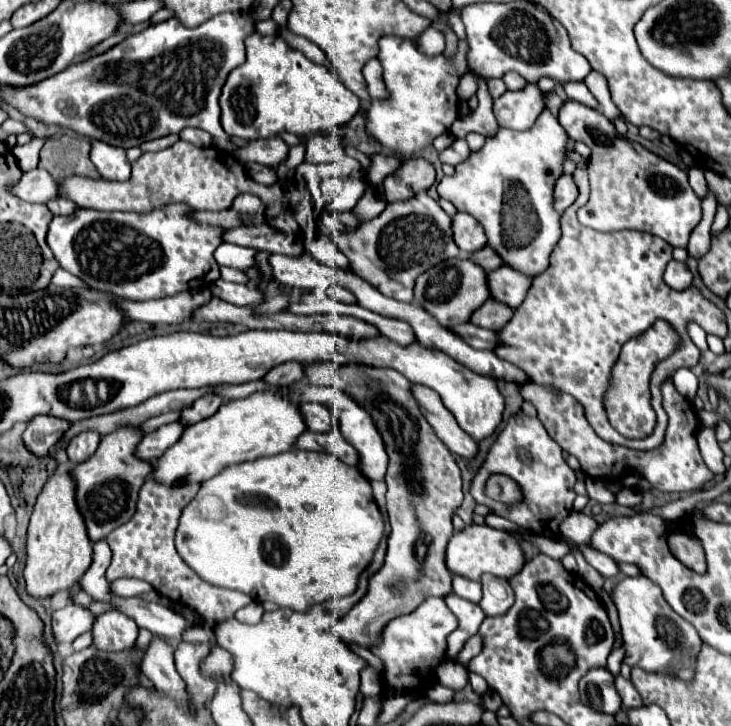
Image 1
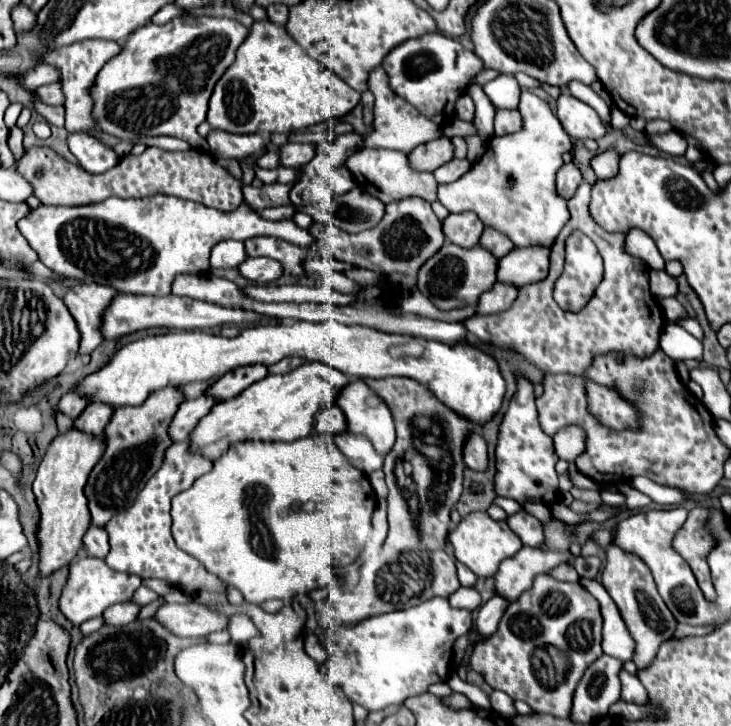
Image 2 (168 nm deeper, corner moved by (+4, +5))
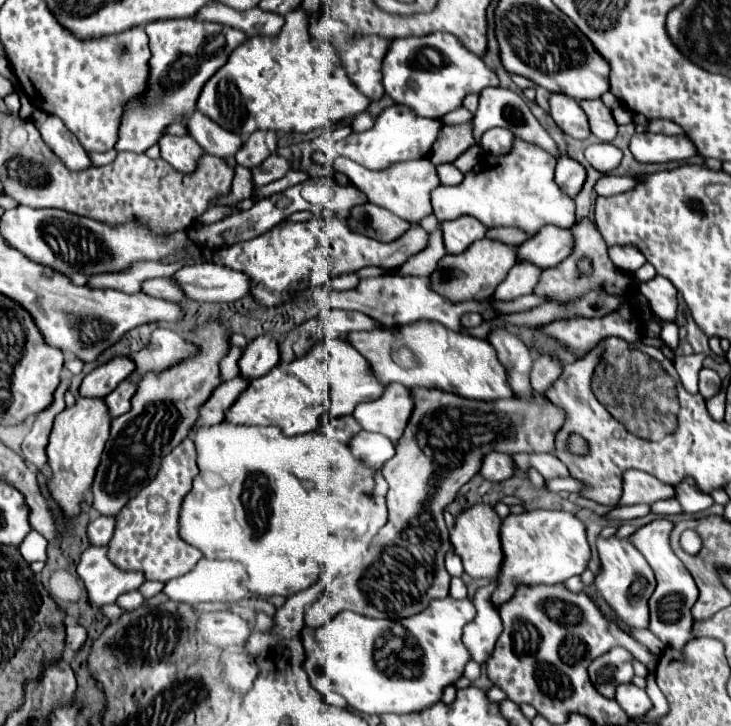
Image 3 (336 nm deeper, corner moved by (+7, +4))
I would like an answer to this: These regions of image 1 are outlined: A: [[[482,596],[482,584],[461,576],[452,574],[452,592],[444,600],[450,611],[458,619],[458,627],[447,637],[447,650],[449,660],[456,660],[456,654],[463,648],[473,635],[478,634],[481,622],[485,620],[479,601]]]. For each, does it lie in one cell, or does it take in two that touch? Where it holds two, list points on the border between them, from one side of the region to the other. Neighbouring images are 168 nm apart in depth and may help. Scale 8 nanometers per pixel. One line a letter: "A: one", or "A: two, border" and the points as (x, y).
A: two, border (452, 592), (465, 599), (477, 604)

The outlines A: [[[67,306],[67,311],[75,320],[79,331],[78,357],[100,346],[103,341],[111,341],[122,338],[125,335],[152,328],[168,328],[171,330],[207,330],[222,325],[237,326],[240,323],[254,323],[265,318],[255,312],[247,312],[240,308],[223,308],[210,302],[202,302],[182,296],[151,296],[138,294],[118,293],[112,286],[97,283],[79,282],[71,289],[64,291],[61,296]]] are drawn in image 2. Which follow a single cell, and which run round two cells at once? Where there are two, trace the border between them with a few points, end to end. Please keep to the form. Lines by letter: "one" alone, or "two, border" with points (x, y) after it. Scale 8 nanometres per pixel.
A: two, border (117, 292), (101, 312), (98, 329), (104, 340)

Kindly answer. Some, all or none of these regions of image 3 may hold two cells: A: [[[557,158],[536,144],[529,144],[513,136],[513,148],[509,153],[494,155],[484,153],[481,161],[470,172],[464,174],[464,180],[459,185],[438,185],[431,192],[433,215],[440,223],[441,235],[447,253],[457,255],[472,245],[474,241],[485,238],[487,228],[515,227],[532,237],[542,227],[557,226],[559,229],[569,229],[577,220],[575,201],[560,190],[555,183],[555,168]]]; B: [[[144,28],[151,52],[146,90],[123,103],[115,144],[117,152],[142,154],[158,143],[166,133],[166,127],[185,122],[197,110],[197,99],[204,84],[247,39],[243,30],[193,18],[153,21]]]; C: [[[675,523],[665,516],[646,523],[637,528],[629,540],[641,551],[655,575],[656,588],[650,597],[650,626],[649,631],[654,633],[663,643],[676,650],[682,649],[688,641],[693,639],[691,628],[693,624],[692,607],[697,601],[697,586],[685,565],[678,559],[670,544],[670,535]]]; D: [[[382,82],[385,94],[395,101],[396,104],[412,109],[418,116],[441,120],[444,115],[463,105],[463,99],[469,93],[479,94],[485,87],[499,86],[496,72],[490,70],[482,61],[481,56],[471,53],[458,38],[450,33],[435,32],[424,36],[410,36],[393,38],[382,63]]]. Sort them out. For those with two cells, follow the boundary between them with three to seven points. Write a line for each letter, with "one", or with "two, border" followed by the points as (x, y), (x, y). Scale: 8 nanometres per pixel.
A: two, border (440, 223), (443, 220), (453, 219), (461, 214), (470, 214), (487, 227)
B: one
C: one
D: one

